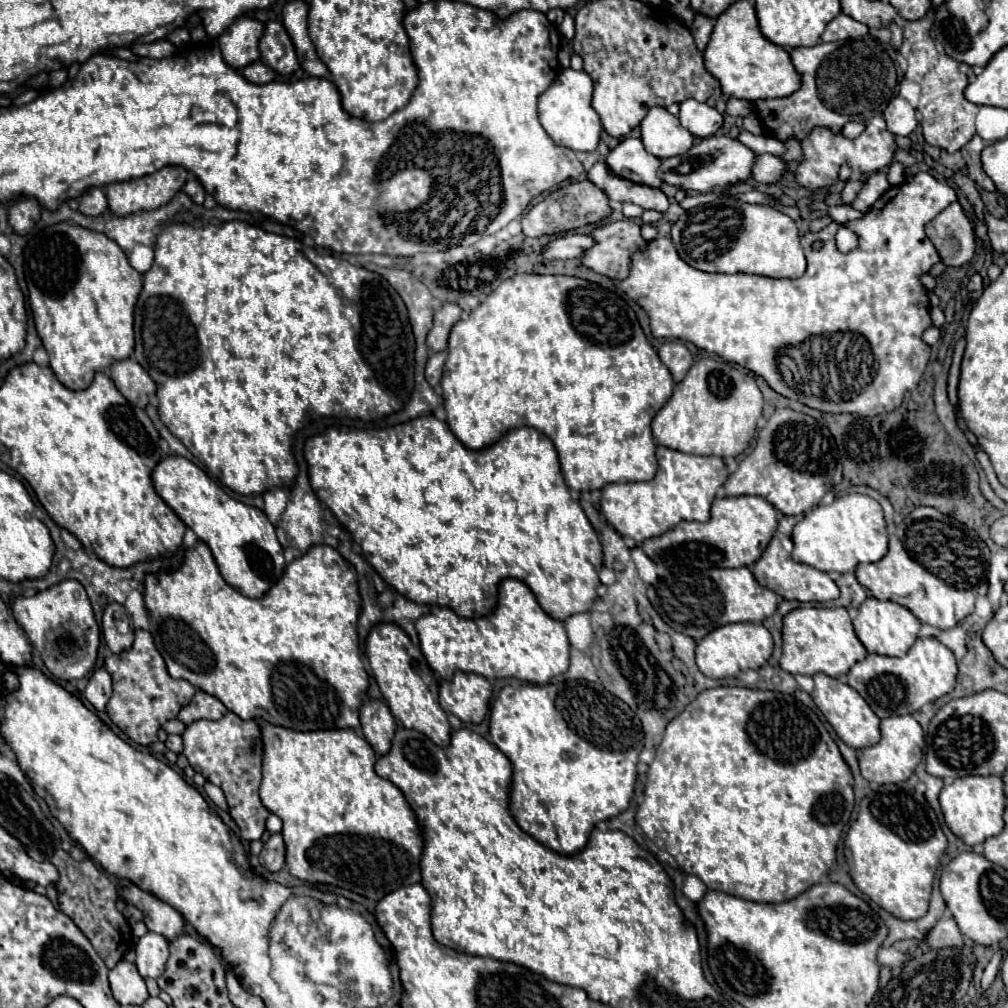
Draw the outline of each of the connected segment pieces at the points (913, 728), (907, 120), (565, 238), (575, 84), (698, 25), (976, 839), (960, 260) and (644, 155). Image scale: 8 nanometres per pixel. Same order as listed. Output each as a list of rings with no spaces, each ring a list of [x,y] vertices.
[[[913,715],[887,717],[881,721],[881,741],[873,747],[861,749],[859,753],[861,773],[867,781],[875,783],[903,783],[913,775],[917,763],[923,759],[923,747],[925,747],[923,729]]]
[[[903,97],[891,99],[887,109],[883,111],[883,117],[887,121],[887,129],[893,135],[911,135],[919,125],[915,117],[915,109]]]
[[[561,235],[551,239],[543,247],[543,257],[545,259],[573,259],[581,257],[585,249],[589,249],[595,241],[589,235]]]
[[[563,69],[555,81],[539,95],[539,123],[549,133],[549,137],[563,147],[573,151],[595,151],[601,135],[601,121],[591,107],[593,81],[585,71]]]
[[[695,15],[695,23],[691,25],[691,33],[695,37],[695,45],[699,51],[705,51],[711,31],[713,31],[713,19],[709,19],[705,15]]]
[[[981,775],[959,777],[951,785],[943,787],[939,801],[941,801],[943,815],[945,815],[945,823],[967,845],[983,843],[985,839],[995,837],[1003,831],[1003,825],[1005,825],[1003,823],[1003,811],[1007,807],[1007,797],[1003,793],[1001,777],[995,777],[995,775],[989,775],[989,777],[981,777]]]
[[[959,203],[949,205],[925,227],[945,265],[963,265],[973,257],[975,235]]]
[[[635,137],[623,139],[607,155],[605,161],[609,169],[623,179],[649,185],[649,187],[661,187],[661,181],[657,177],[657,169],[661,161],[643,149],[641,139],[635,139]]]

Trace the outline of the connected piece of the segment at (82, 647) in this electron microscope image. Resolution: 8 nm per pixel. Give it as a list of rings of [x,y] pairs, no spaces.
[[[79,581],[57,583],[33,597],[17,597],[13,603],[13,617],[23,627],[25,635],[41,655],[45,667],[57,679],[81,679],[87,677],[95,665],[101,629],[95,621],[89,597]]]

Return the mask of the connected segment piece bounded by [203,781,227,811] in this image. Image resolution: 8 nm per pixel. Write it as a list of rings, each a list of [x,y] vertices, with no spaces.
[[[209,781],[203,785],[203,789],[205,789],[205,793],[207,793],[207,797],[217,805],[217,807],[221,807],[223,811],[227,811],[227,803],[225,803],[225,795],[223,795],[223,791],[217,787],[217,785],[211,785]]]

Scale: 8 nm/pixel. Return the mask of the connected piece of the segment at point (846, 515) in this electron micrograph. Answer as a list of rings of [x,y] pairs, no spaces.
[[[843,495],[831,505],[817,505],[793,529],[793,559],[825,573],[849,573],[859,563],[875,563],[887,553],[887,529],[881,505],[869,495]]]

